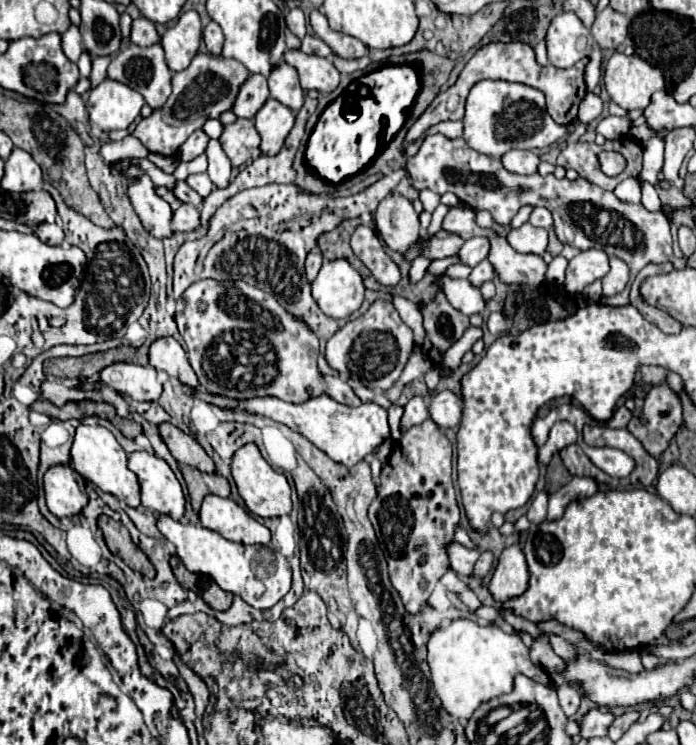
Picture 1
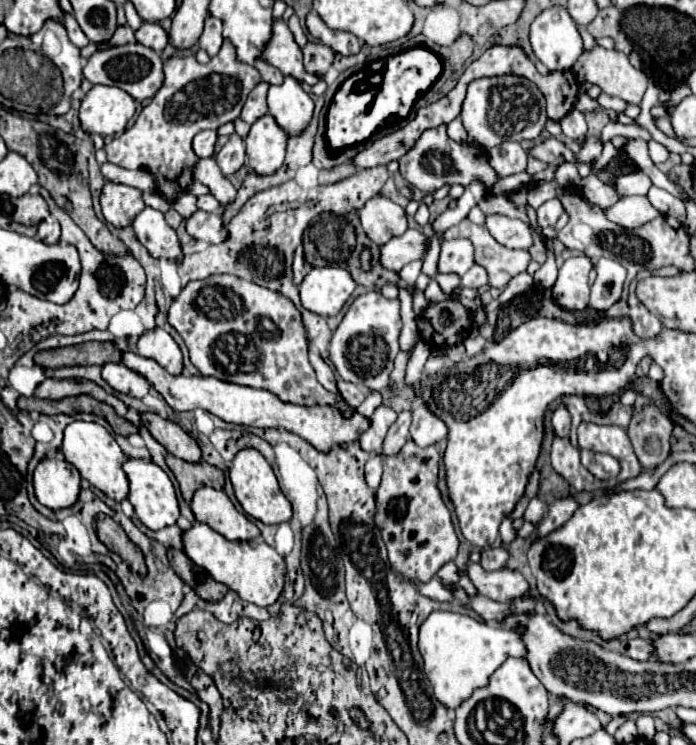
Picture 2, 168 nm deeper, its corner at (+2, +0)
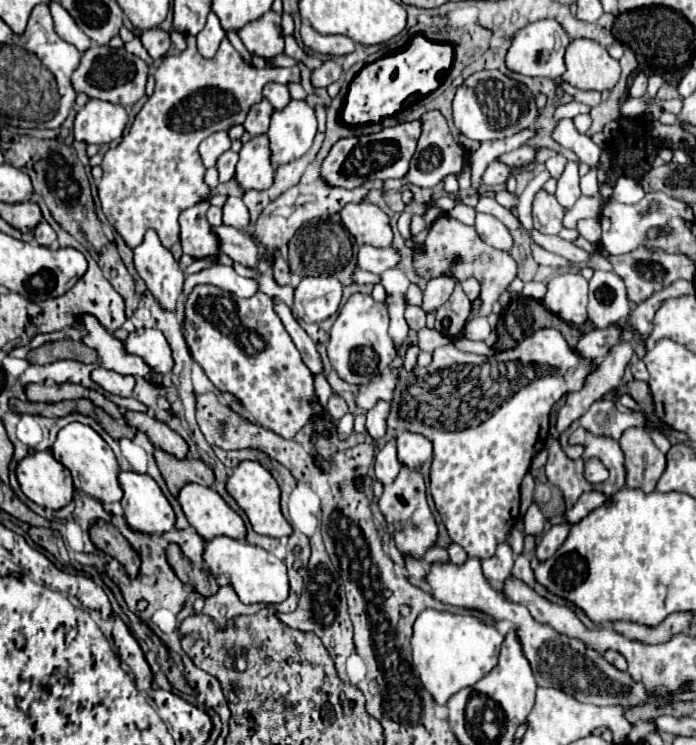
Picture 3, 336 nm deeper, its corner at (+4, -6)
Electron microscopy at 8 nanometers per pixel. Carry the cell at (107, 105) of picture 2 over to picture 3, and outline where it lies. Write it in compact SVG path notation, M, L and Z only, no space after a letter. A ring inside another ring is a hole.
M89 100L75 116L75 140L85 144L109 144L121 138L127 126L127 112L119 104Z

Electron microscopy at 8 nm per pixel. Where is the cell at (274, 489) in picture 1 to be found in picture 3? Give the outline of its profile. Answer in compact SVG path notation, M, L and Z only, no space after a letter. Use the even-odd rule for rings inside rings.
M245 460L243 464L239 464L227 480L227 492L235 498L235 502L241 506L241 510L247 514L247 518L257 534L271 536L271 538L291 536L293 530L291 530L289 522L283 518L281 506L279 506L279 498L281 498L279 486L277 486L275 478L267 472L267 468L263 468L259 462Z

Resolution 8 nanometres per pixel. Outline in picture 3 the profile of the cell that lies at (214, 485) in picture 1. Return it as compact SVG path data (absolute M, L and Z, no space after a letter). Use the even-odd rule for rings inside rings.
M155 448L153 456L155 456L157 468L173 496L177 496L179 490L189 482L197 482L201 486L213 486L213 482L215 482L213 470L207 464L203 464L201 460L193 460L193 458L179 460L179 458L163 452L161 448Z

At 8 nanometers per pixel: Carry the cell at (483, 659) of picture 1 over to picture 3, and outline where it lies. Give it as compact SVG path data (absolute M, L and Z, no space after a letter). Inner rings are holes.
M423 610L413 626L413 664L419 670L423 686L431 692L437 704L447 700L475 682L479 682L497 664L503 636L491 624L481 622L471 614L453 614L439 610Z

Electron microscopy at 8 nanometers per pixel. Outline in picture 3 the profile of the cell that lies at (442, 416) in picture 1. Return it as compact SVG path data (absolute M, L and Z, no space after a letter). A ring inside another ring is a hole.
M397 432L397 454L399 462L407 468L419 468L431 458L431 442L425 436L415 436L413 432Z

